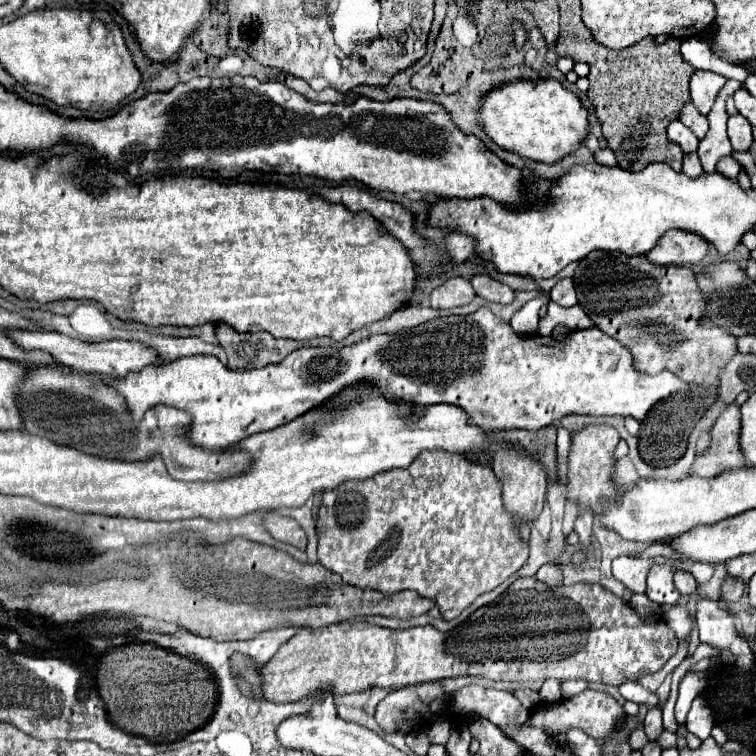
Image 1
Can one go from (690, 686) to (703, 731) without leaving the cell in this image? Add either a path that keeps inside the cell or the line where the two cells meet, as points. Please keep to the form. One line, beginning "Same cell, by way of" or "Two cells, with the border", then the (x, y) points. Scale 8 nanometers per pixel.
Two cells, with the border (684, 724), (686, 722), (689, 710), (691, 709), (693, 700), (698, 695), (700, 695), (700, 693), (703, 692)

